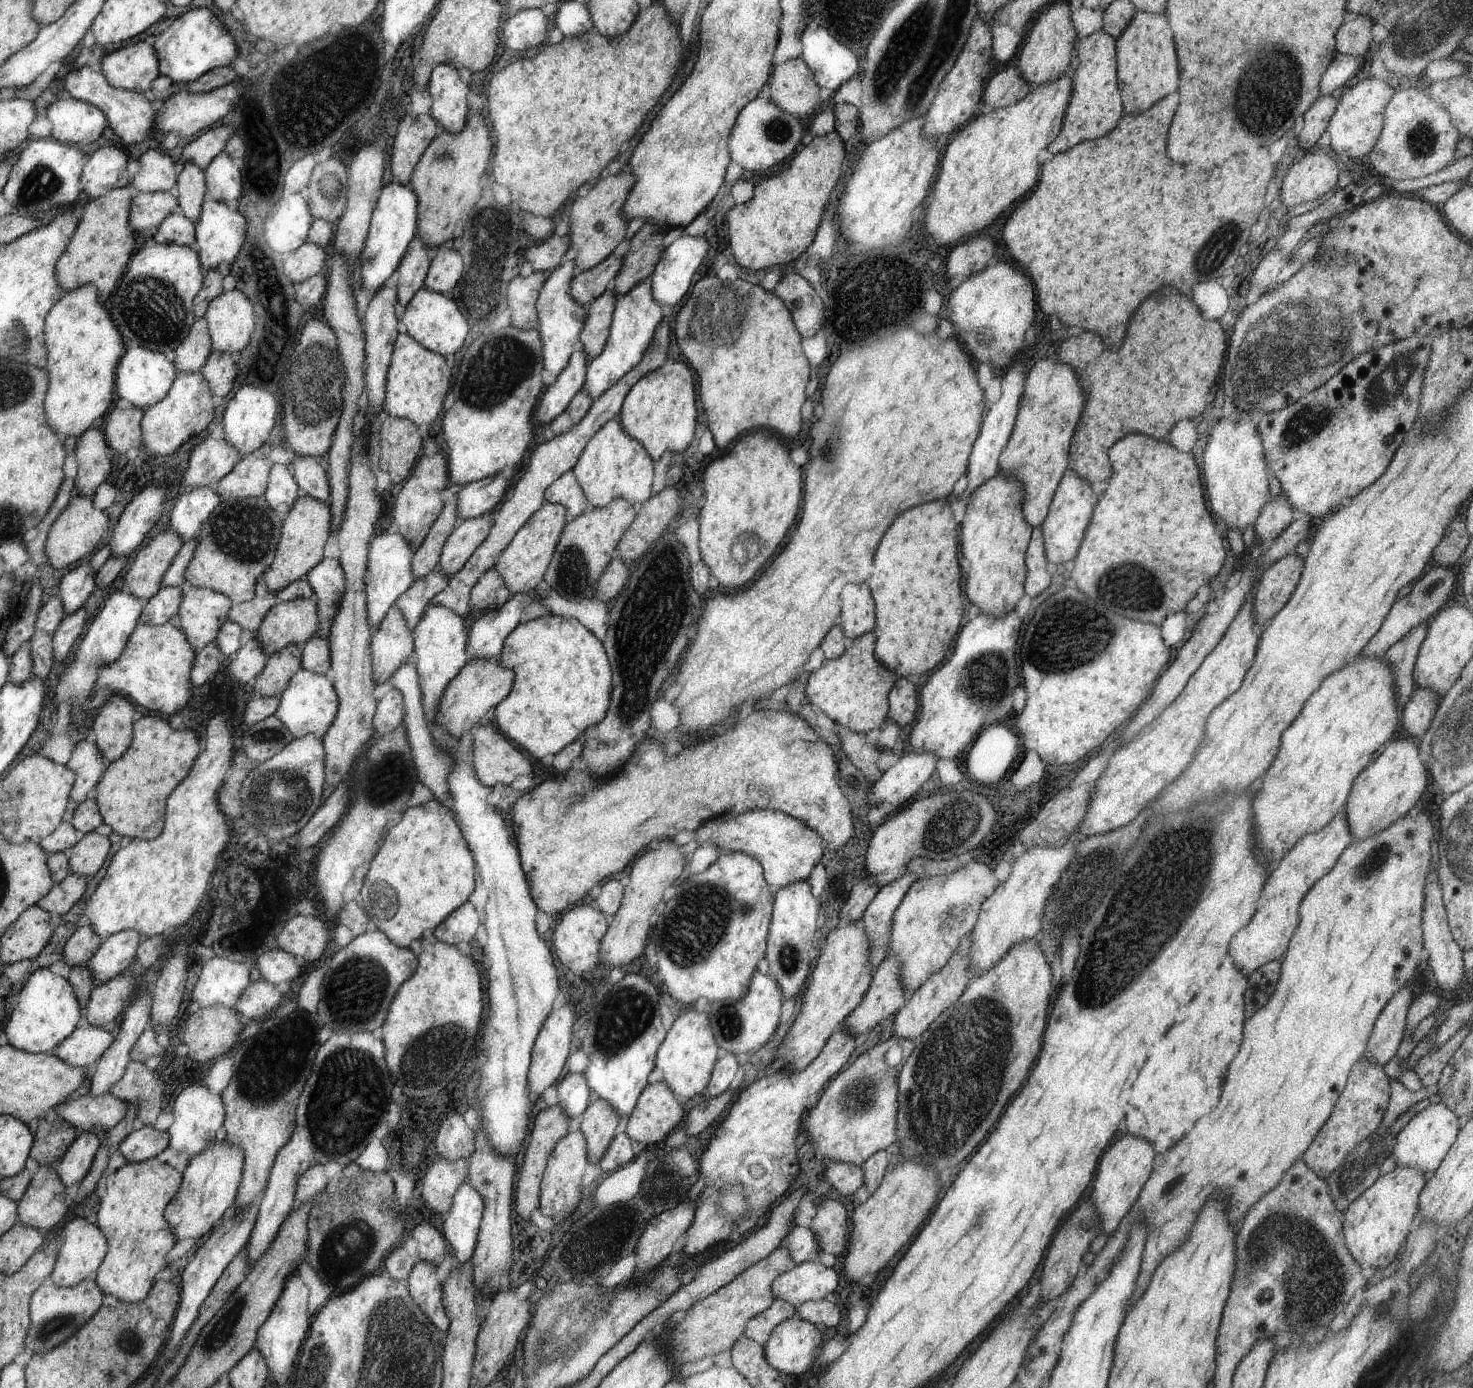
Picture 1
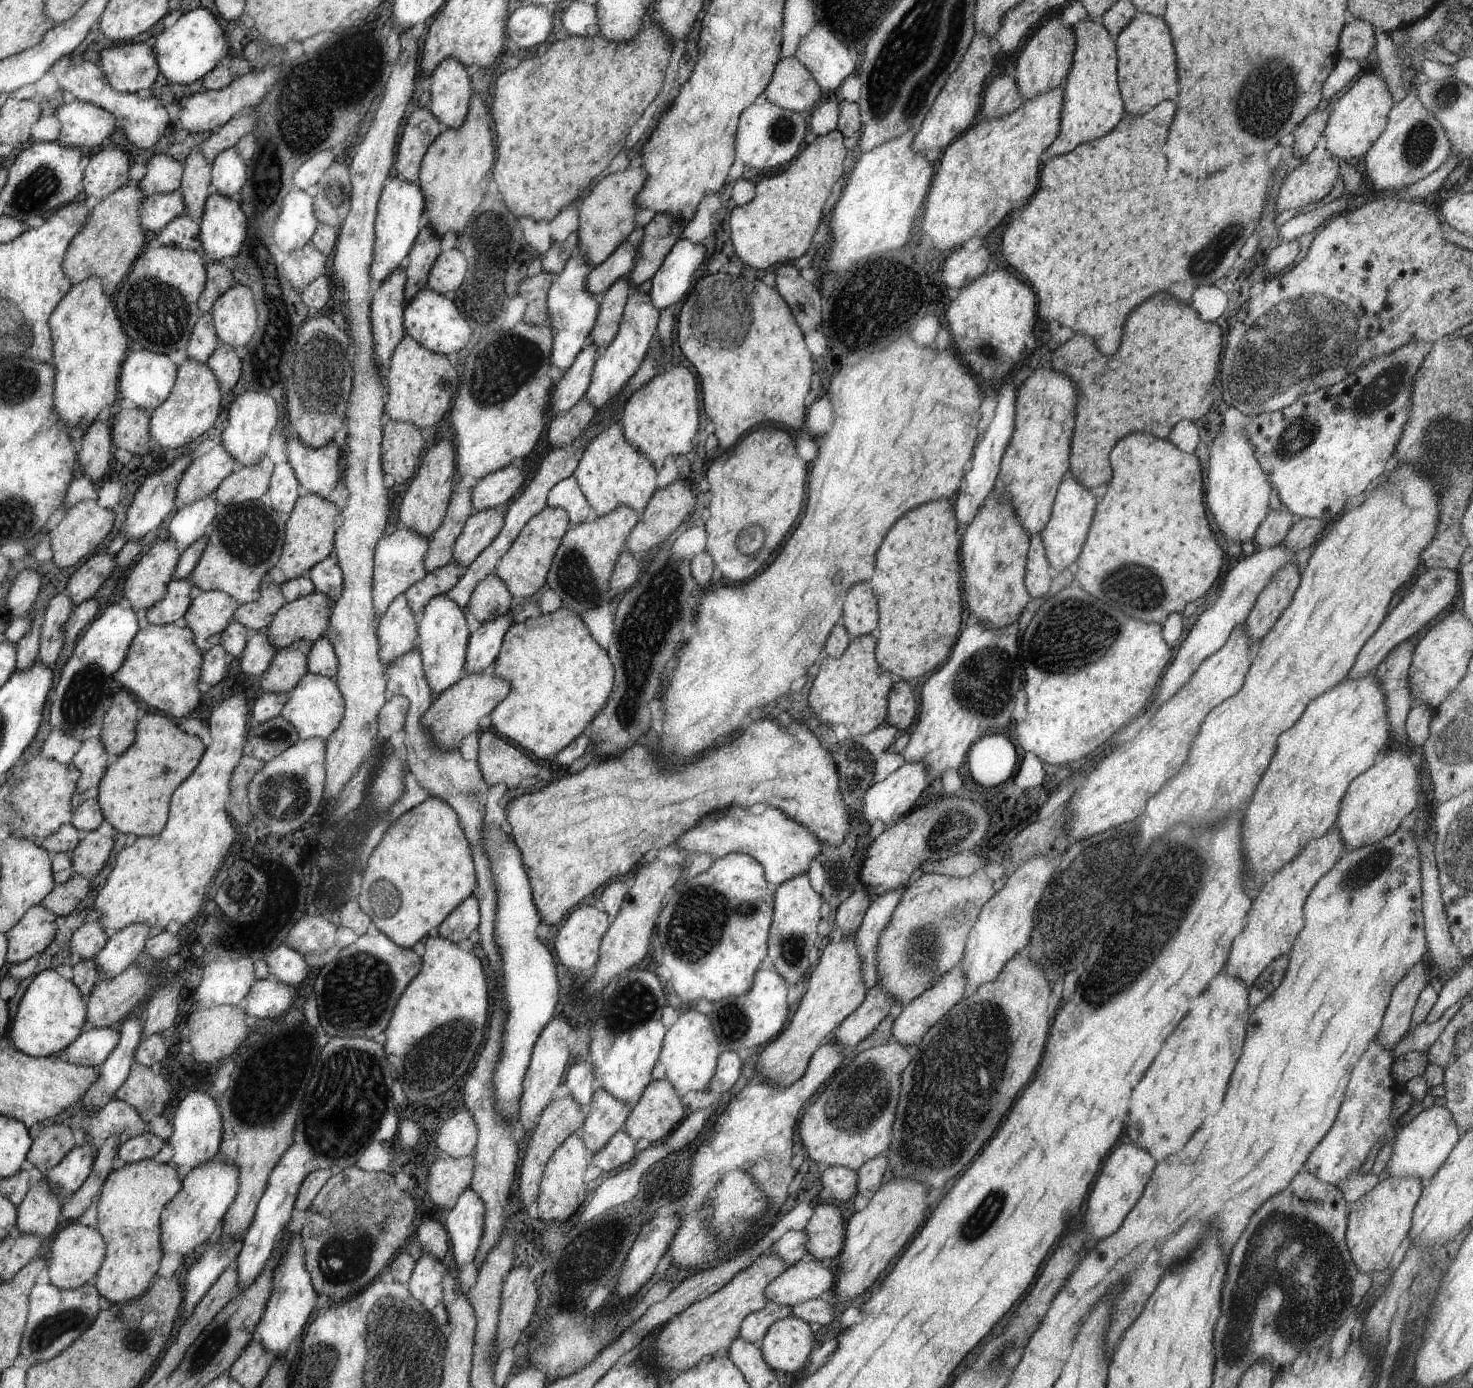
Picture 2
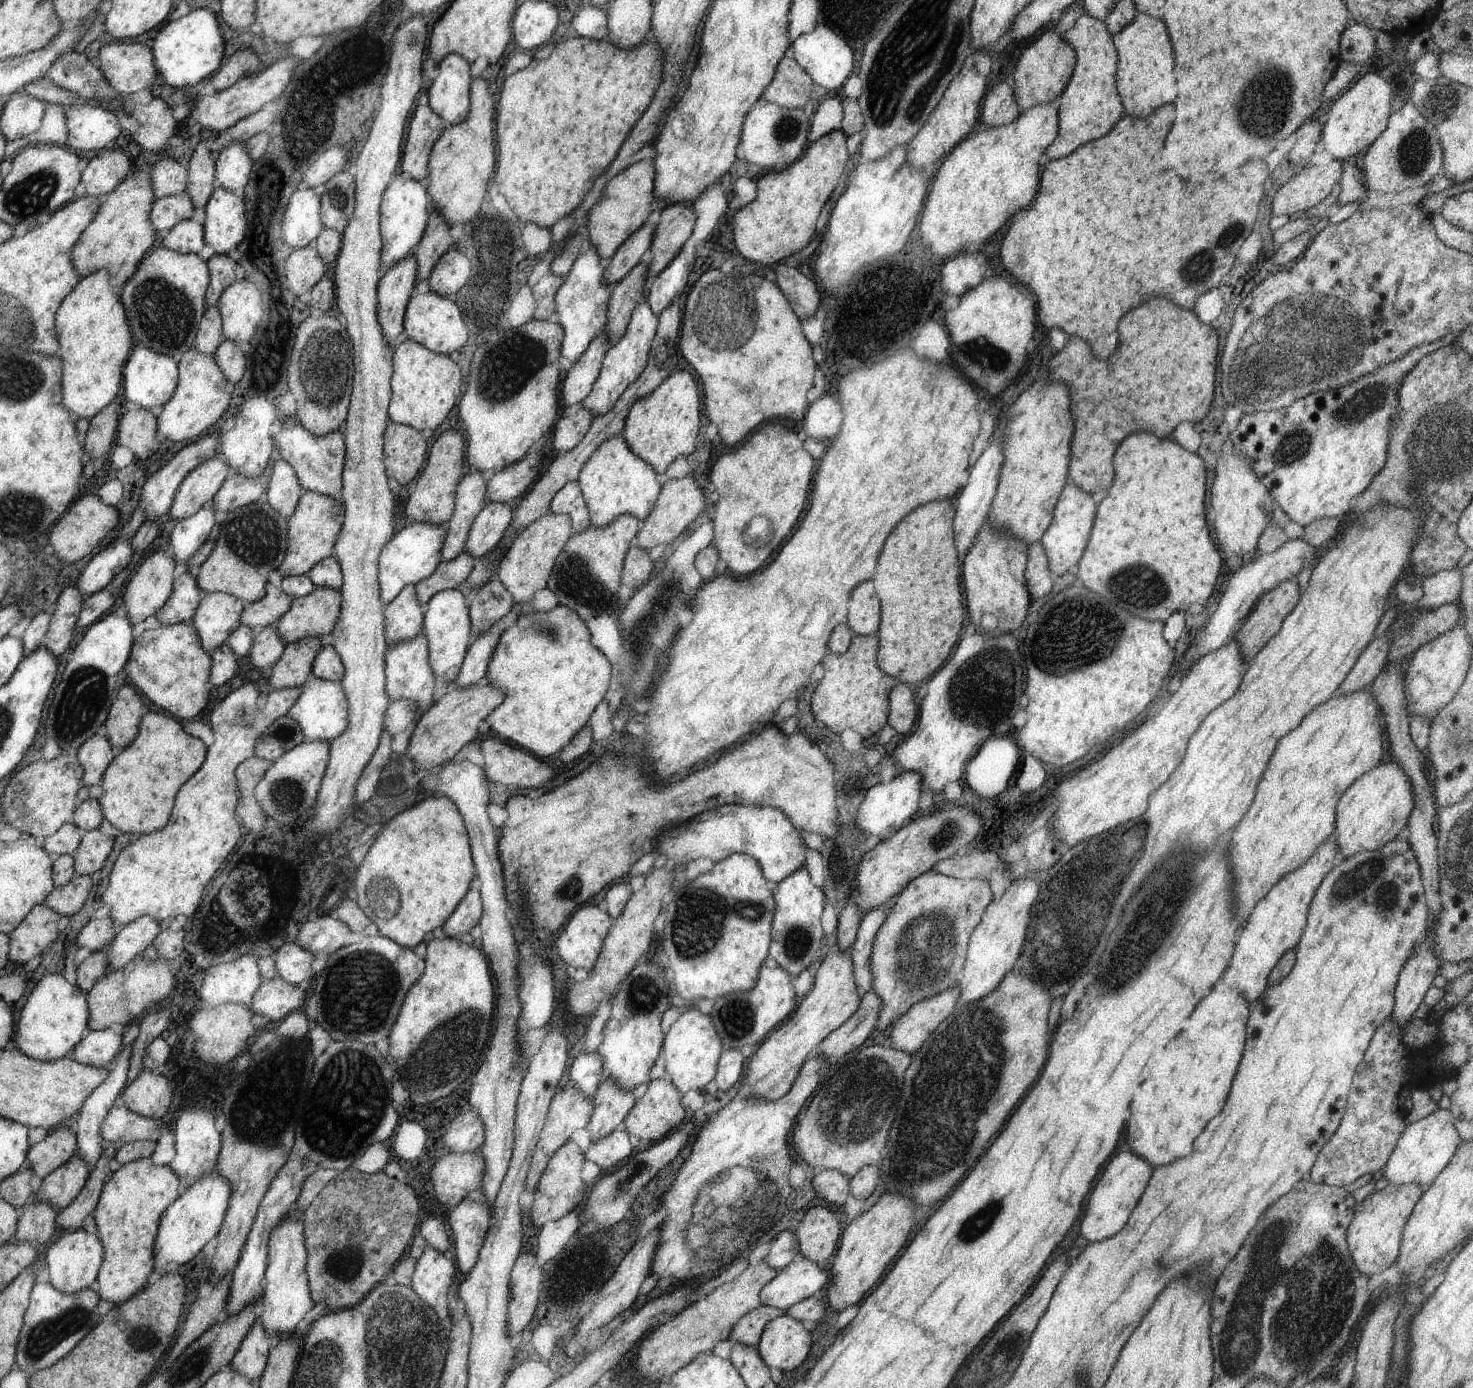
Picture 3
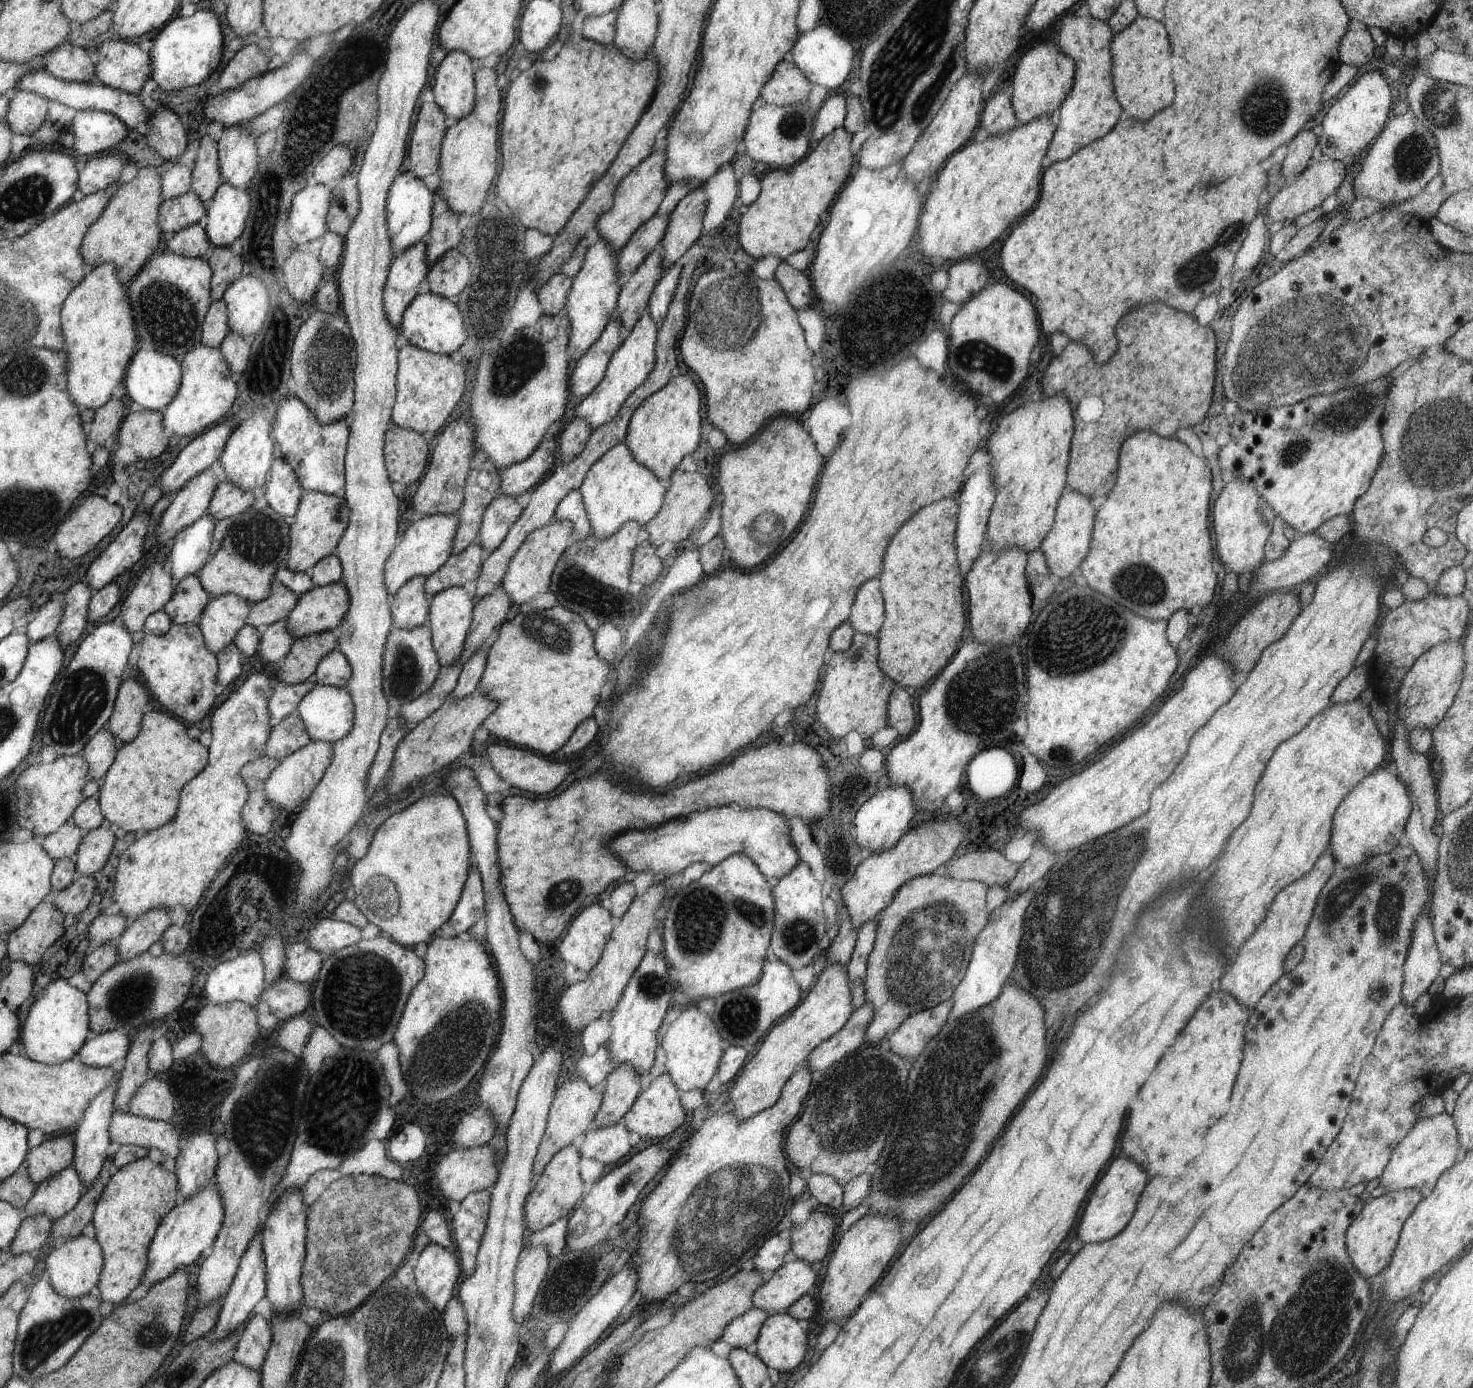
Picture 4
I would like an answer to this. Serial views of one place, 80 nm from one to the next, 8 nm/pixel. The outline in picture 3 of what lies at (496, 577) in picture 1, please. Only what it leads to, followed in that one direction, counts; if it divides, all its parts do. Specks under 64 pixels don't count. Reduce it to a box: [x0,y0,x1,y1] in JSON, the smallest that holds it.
[469,577,514,636]

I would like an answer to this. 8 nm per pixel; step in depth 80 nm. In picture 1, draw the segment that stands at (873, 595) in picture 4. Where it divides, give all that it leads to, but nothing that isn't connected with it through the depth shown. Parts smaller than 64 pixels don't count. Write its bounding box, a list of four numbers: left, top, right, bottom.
[842,584,876,639]

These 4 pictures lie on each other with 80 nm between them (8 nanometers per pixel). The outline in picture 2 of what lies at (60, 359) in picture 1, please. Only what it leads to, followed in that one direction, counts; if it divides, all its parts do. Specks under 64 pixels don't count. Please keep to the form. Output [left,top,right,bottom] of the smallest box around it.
[49,277,128,430]

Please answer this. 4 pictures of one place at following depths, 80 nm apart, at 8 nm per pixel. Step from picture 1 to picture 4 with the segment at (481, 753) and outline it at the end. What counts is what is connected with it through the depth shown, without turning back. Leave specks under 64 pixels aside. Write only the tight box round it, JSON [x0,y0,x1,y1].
[486,743,574,796]

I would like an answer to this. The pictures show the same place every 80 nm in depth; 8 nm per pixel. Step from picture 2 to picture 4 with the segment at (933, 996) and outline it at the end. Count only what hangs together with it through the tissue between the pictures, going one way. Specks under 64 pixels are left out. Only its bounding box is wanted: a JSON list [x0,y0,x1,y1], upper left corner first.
[888,998,952,1060]

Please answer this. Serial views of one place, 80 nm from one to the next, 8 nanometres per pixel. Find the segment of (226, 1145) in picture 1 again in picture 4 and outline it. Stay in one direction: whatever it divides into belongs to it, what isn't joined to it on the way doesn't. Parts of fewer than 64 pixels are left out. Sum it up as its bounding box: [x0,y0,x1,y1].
[138,1186,225,1292]

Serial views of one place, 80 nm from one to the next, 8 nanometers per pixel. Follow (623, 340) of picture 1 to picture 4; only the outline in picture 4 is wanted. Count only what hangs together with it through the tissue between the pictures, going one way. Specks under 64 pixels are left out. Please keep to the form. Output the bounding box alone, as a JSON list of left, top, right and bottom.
[575,310,660,431]

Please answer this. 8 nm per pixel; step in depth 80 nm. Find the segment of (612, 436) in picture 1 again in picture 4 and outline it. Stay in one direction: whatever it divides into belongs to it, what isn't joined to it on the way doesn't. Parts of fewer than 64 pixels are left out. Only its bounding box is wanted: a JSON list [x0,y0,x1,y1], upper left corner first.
[579,442,670,541]

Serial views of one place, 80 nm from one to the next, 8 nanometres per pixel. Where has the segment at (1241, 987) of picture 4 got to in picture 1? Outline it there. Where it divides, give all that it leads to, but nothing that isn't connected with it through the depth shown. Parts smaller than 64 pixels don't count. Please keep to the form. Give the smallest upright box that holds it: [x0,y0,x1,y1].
[1230,810,1353,976]

